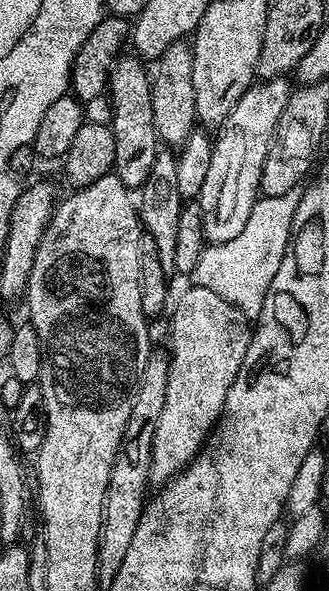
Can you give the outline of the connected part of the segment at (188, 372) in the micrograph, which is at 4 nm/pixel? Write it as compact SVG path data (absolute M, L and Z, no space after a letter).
M189 286L182 294L169 324L167 402L163 402L163 414L153 435L150 485L168 484L204 449L209 433L221 419L227 390L243 366L252 337L250 320L219 294L196 286Z

